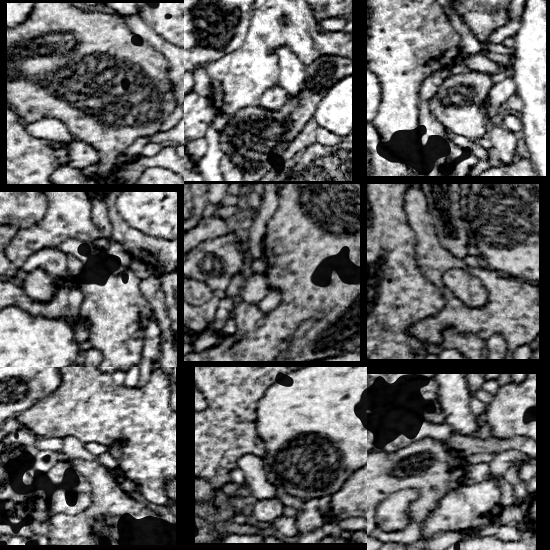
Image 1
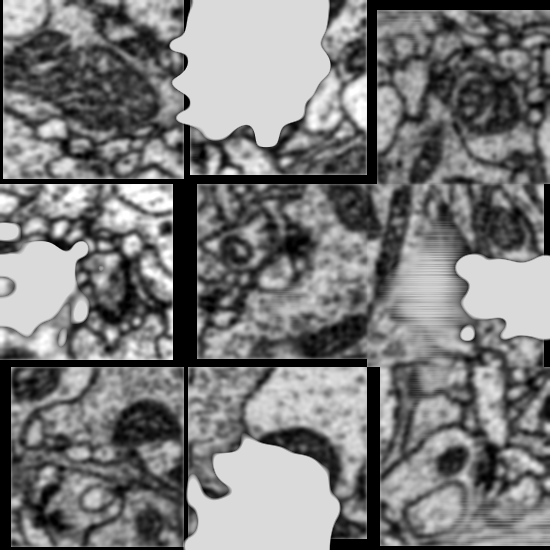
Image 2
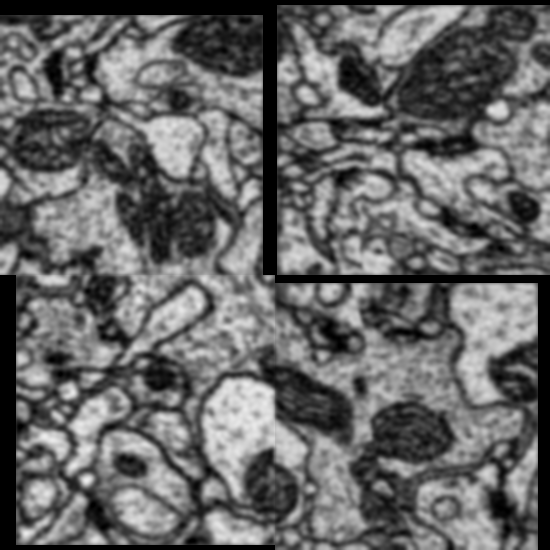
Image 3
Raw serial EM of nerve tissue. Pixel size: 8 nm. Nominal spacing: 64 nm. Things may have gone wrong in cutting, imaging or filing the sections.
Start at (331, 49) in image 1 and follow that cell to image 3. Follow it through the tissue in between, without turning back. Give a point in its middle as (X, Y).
(227, 52)

